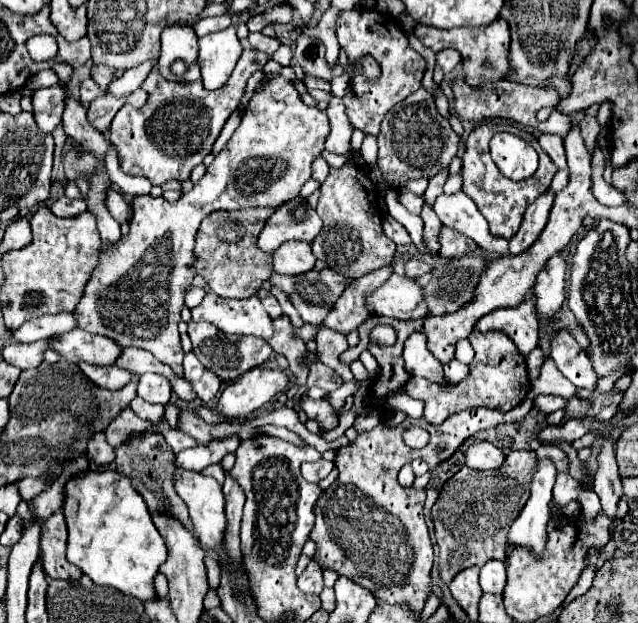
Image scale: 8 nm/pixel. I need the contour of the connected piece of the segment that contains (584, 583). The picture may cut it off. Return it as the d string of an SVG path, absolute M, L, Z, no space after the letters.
M592 565L582 572L577 584L573 587L570 593L565 598L562 607L566 607L570 602L578 596L584 595L592 586L596 572L596 566Z

